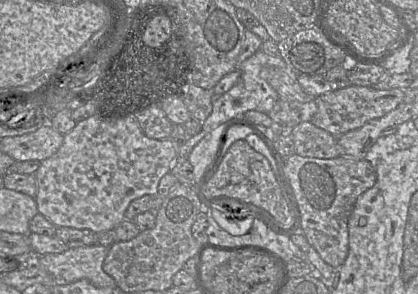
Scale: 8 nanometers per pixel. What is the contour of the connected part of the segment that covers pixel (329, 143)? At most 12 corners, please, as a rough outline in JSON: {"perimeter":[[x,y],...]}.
{"perimeter":[[300,122],[291,137],[297,155],[340,156],[336,137]]}

